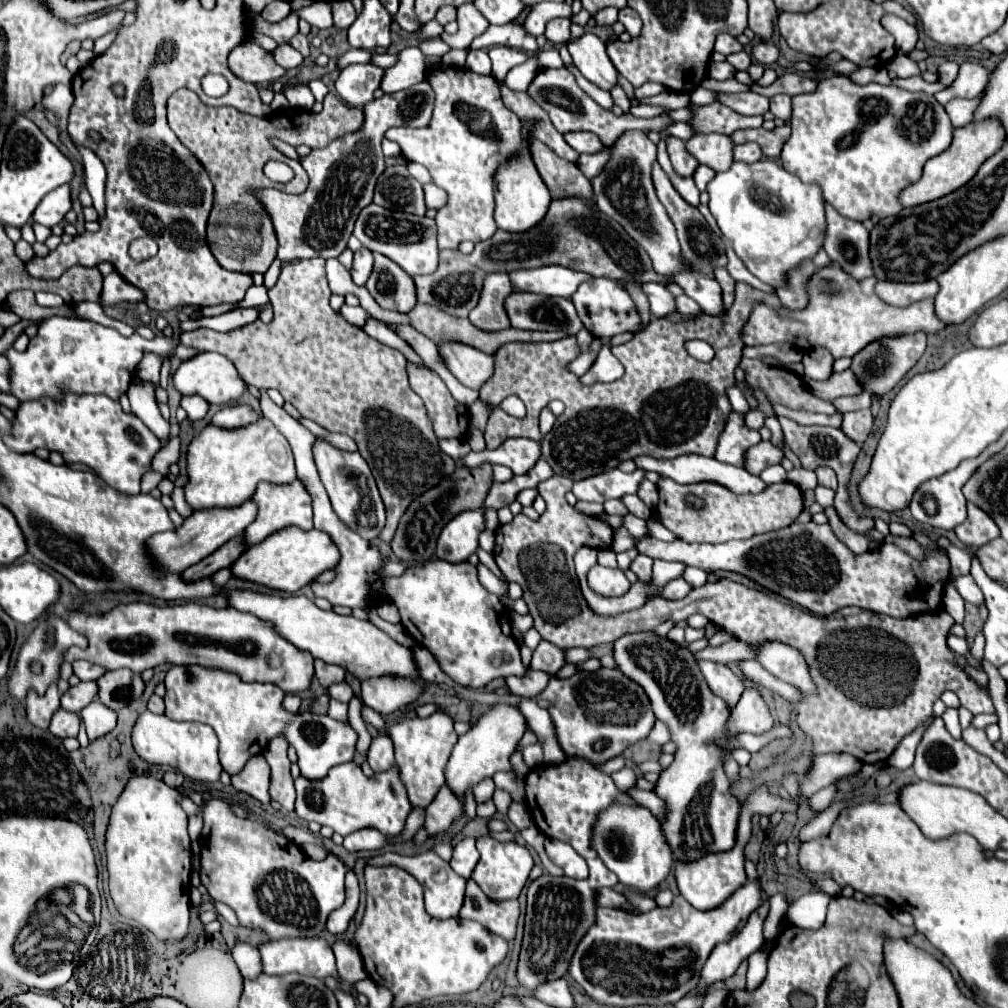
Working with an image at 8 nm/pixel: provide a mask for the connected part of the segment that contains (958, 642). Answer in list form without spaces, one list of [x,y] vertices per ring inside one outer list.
[[[950,635],[950,637],[948,637],[948,647],[950,647],[954,653],[962,655],[962,657],[964,657],[968,663],[972,663],[974,667],[982,667],[980,663],[974,663],[974,661],[972,661],[972,657],[970,657],[970,647],[968,647],[966,639],[960,639],[960,637],[954,637],[954,635]]]

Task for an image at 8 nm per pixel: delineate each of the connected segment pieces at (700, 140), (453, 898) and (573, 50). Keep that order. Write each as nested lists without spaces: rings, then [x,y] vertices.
[[[696,133],[690,141],[686,141],[688,153],[714,171],[726,171],[732,165],[732,139],[720,133]]]
[[[432,849],[414,855],[414,857],[402,857],[396,853],[382,853],[376,855],[368,861],[368,865],[386,865],[386,863],[394,863],[402,869],[406,869],[410,875],[414,875],[418,879],[418,883],[424,887],[424,899],[426,899],[426,911],[428,915],[432,915],[434,919],[450,919],[456,917],[462,901],[464,901],[464,889],[466,889],[466,879],[462,879],[460,875],[456,875],[450,865],[446,861],[442,861]]]
[[[584,33],[578,41],[572,41],[566,45],[578,71],[598,85],[600,89],[612,91],[612,87],[618,83],[618,71],[612,65],[608,53],[606,53],[606,43],[598,39],[592,33]]]

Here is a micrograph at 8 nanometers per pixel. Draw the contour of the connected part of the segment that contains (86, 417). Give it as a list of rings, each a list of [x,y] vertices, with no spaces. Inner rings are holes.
[[[66,393],[62,401],[50,401],[50,397],[46,397],[46,401],[20,403],[14,411],[14,419],[10,421],[10,431],[2,433],[2,439],[14,453],[32,453],[36,449],[48,449],[50,453],[58,451],[66,464],[88,465],[94,471],[94,475],[98,475],[98,479],[102,479],[108,487],[128,497],[140,493],[140,479],[146,471],[152,469],[152,459],[162,449],[158,437],[134,413],[124,413],[118,401],[106,395],[78,397],[76,393]]]

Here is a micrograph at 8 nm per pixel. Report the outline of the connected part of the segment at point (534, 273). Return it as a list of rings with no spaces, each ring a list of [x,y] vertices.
[[[548,265],[538,269],[518,269],[510,273],[510,281],[518,291],[530,291],[550,297],[572,297],[582,281],[592,279],[586,273],[578,273],[560,265]]]

